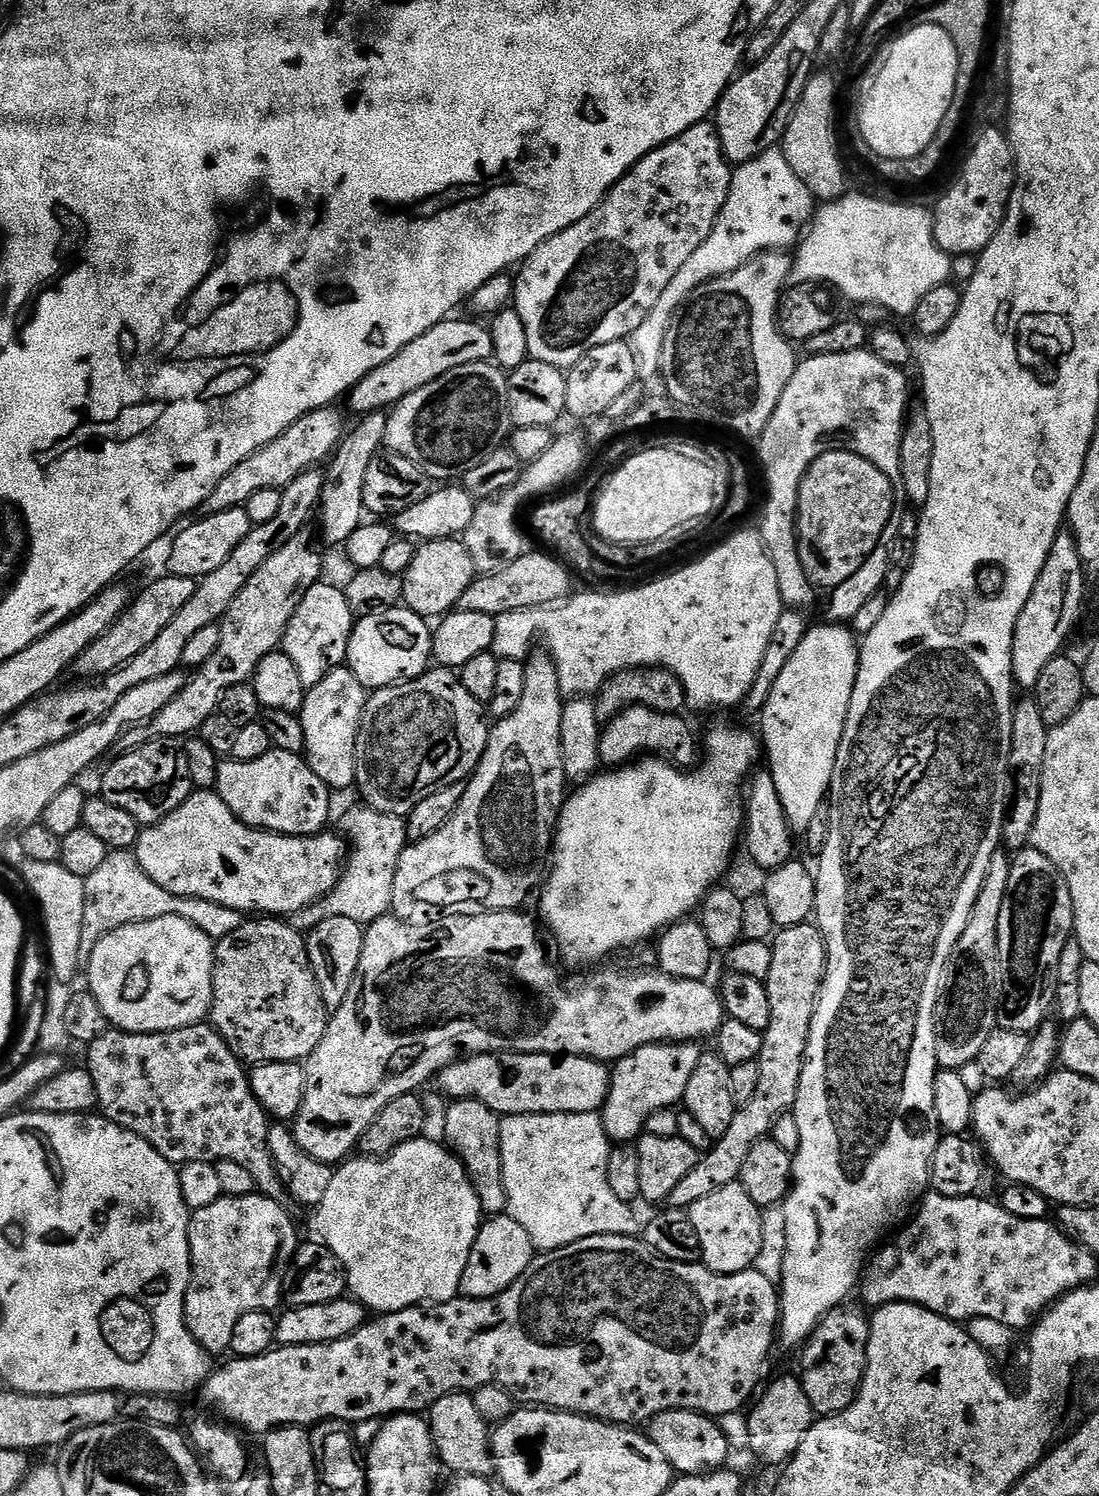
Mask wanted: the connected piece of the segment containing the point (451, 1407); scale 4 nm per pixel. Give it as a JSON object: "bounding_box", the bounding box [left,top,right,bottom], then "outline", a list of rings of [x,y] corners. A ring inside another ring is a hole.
{"bounding_box":[430,1392,494,1477],"outline":[[[452,1392],[446,1398],[438,1398],[430,1409],[432,1437],[436,1443],[436,1452],[440,1463],[452,1474],[461,1476],[491,1477],[494,1472],[492,1463],[492,1442],[490,1425],[478,1414],[471,1395],[466,1392]]]}

